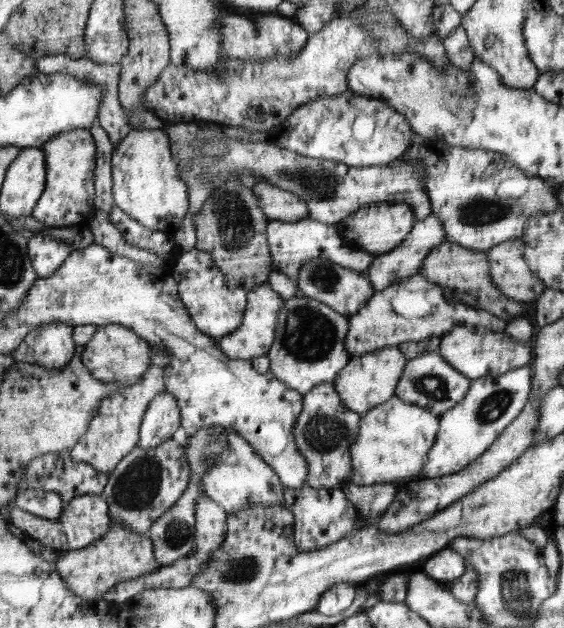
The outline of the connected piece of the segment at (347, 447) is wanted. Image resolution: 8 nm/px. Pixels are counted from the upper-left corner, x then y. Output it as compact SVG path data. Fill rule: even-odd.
M333 382L316 385L311 392L303 394L303 412L300 413L299 420L296 421L295 438L299 444L299 450L304 458L308 460L310 474L305 482L305 487L318 489L343 489L350 483L353 476L353 463L351 448L360 436L360 424L363 420L361 414L352 411L342 399Z

